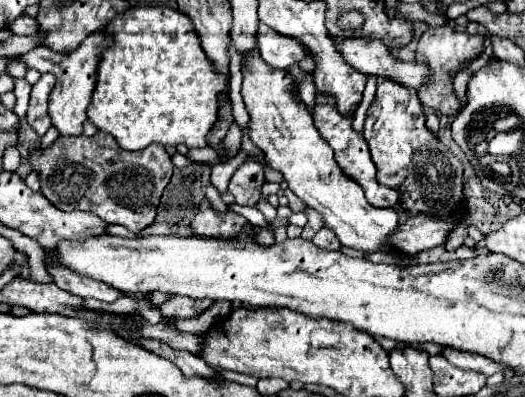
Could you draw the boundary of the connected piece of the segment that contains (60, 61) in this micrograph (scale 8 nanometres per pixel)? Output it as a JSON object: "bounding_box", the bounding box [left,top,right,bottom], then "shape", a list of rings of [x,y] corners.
{"bounding_box":[18,31,112,135],"shape":[[[94,31],[92,35],[88,35],[88,39],[84,39],[84,43],[80,43],[80,47],[76,47],[76,51],[68,51],[60,55],[56,51],[48,51],[48,47],[36,47],[18,57],[18,61],[38,69],[40,73],[48,71],[56,75],[56,85],[50,95],[48,111],[52,117],[52,125],[60,131],[60,135],[80,135],[82,133],[82,123],[86,121],[86,107],[90,103],[94,85],[96,85],[96,71],[98,71],[100,55],[104,47],[108,47],[108,43],[112,43],[112,37],[108,37],[106,31]]]}

